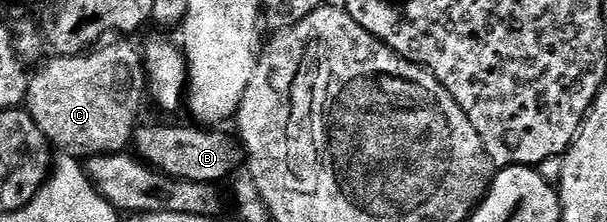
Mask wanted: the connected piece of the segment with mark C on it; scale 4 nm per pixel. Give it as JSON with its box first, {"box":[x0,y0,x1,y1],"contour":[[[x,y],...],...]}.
{"box":[24,41,147,161],"contour":[[[129,41],[109,42],[88,53],[53,57],[50,63],[42,62],[42,67],[29,75],[24,106],[35,125],[39,125],[39,129],[45,134],[45,140],[62,155],[73,155],[77,159],[88,161],[94,155],[124,152],[132,144],[133,132],[139,126],[137,118],[141,115],[141,95],[143,99],[143,92],[147,87],[143,55]]]}

